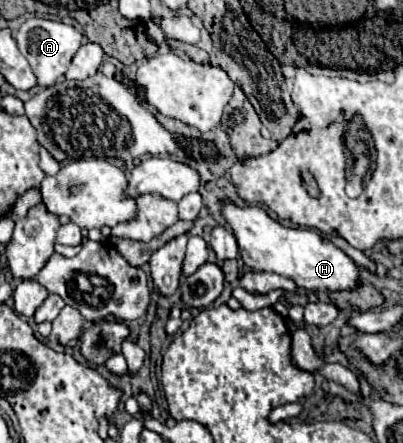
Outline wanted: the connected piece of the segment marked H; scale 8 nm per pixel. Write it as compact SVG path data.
M226 203L222 213L234 229L242 261L254 271L284 275L306 291L352 291L360 285L360 267L322 233L314 229L284 227L260 207Z

